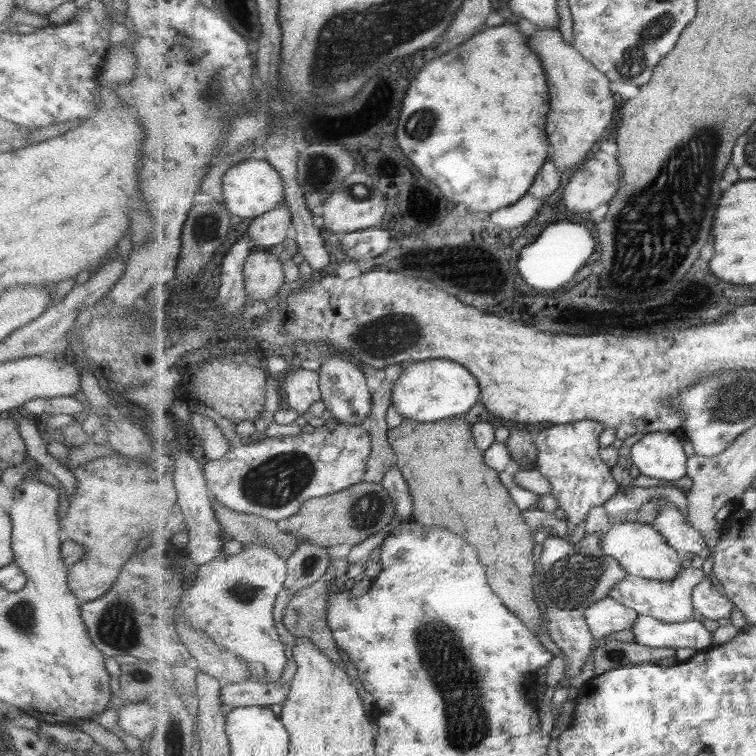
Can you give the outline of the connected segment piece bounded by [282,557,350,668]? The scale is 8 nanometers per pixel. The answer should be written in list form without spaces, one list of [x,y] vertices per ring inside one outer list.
[[[332,557],[331,564],[323,578],[314,582],[307,588],[302,588],[296,592],[292,601],[285,609],[284,619],[282,620],[285,628],[295,636],[295,638],[307,637],[310,638],[327,656],[330,656],[341,668],[346,668],[339,656],[335,637],[333,636],[332,628],[329,624],[329,604],[330,604],[330,587],[335,578],[344,576],[349,568],[349,562],[345,557]]]

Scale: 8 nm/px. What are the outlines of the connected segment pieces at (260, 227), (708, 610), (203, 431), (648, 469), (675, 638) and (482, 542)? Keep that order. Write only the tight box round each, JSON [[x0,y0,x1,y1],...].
[[246,206,292,249],[692,578,734,620],[190,414,230,460],[632,432,688,481],[631,615,714,652],[388,415,541,634]]

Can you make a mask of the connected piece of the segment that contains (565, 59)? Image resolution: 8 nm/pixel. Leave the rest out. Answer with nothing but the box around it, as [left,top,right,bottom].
[531,27,621,172]

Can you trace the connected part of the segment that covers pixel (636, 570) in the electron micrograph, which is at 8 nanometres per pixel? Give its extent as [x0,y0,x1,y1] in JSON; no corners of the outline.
[601,521,684,581]

